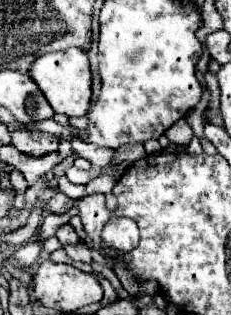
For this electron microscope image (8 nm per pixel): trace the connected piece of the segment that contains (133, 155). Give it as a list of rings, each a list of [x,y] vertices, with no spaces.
[[[136,143],[136,145],[130,145],[130,147],[120,147],[118,151],[116,151],[116,157],[114,157],[114,165],[118,165],[118,163],[134,163],[134,161],[138,161],[138,159],[142,159],[146,155],[146,151],[144,151],[144,147],[140,145],[140,143]]]

